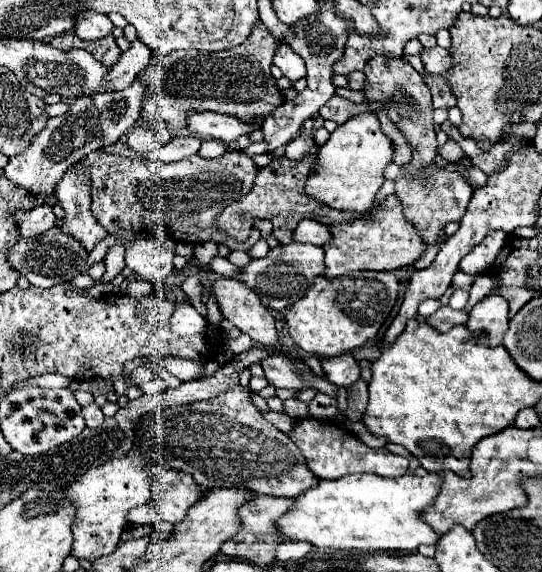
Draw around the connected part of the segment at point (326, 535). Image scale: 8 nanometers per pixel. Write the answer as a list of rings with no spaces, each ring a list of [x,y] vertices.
[[[375,473],[345,475],[337,481],[321,481],[311,491],[305,491],[297,497],[297,507],[291,507],[287,515],[279,519],[279,529],[289,541],[309,541],[319,549],[333,551],[355,551],[355,553],[373,553],[373,551],[415,551],[419,545],[437,545],[441,539],[439,533],[423,519],[423,511],[429,509],[439,497],[441,475],[427,473],[425,477],[407,473],[401,477],[381,477]]]

